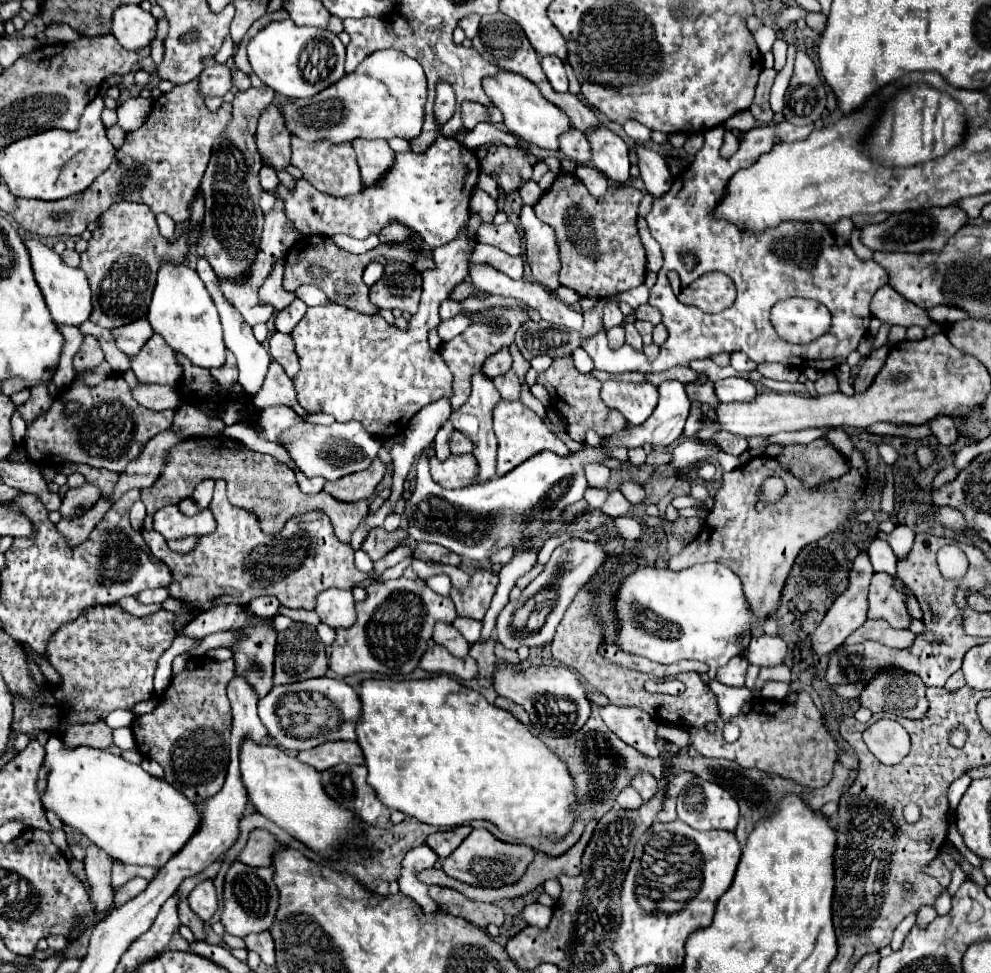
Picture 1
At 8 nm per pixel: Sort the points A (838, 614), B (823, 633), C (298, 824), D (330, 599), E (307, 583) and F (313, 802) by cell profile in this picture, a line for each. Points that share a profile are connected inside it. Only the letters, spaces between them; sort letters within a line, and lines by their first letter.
A B
C F
D
E

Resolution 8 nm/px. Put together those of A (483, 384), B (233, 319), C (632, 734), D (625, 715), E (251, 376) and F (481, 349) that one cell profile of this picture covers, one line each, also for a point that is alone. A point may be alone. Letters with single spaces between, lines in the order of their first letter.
A
B E
C D
F

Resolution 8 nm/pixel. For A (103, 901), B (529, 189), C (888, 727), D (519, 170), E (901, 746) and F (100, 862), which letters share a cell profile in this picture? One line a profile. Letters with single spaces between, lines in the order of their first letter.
A F
B
C E
D

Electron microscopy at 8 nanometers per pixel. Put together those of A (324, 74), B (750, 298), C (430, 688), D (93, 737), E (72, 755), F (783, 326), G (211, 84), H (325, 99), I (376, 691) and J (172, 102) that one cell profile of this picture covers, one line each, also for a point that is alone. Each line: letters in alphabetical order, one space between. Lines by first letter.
A
B
C I
D
E
F
G
H
J

